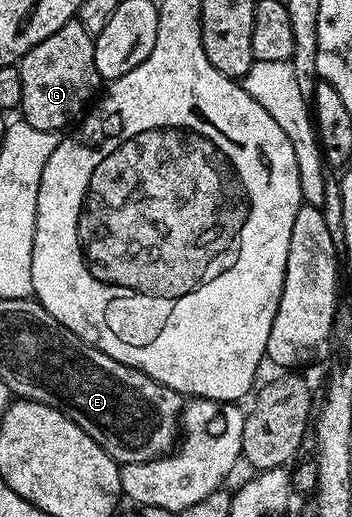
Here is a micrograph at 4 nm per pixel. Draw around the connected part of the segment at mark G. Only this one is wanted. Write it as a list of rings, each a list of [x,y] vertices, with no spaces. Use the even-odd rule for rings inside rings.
[[[77,18],[61,25],[61,29],[45,37],[45,41],[33,45],[33,49],[23,55],[17,66],[21,73],[19,107],[23,111],[22,122],[42,131],[62,132],[70,128],[88,110],[89,104],[96,98],[95,86],[101,83],[97,73],[94,38]]]

